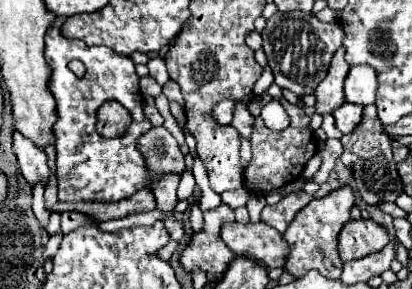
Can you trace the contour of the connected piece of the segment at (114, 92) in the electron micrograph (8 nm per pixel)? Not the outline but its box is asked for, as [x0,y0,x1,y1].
[45,28,151,202]

